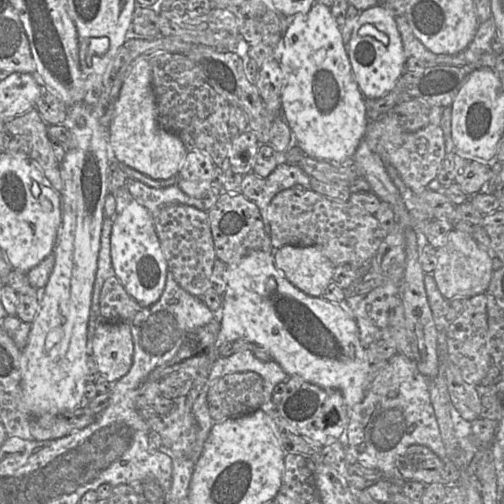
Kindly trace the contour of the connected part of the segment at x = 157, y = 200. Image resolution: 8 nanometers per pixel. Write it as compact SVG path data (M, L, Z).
M128 179L126 182L126 187L129 189L133 199L148 209L148 211L154 218L154 226L155 226L155 216L157 215L159 209L166 204L182 203L202 210L204 208L203 201L201 198L195 198L185 194L179 188L179 186L177 186L177 184L163 188L154 188L136 179Z

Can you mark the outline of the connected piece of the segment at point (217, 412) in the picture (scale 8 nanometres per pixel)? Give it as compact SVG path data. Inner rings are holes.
M256 372L226 374L210 384L207 404L214 422L250 414L263 406L263 380Z

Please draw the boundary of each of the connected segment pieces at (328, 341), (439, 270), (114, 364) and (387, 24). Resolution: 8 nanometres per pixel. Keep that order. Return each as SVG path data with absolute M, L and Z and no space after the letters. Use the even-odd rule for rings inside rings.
M265 251L251 252L238 263L228 265L225 282L222 306L214 312L220 322L218 356L221 344L246 339L265 348L288 376L299 376L321 388L337 390L349 409L364 399L368 390L367 355L360 343L356 320L345 307L345 302L333 303L322 296L313 297L300 290L277 268L273 254Z
M456 229L450 230L446 243L436 249L437 264L432 273L440 293L447 299L470 298L485 293L493 273L488 251L481 248L472 235Z
M101 322L93 337L93 358L99 373L115 383L125 376L132 365L133 340L126 322Z
M381 4L359 14L347 44L347 53L353 76L365 99L378 99L392 91L405 72L407 57L395 17Z

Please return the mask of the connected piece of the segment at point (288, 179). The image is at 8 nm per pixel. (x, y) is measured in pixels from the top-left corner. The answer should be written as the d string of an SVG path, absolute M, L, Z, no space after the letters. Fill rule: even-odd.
M279 163L265 179L265 187L254 201L260 210L263 222L265 223L267 218L266 207L278 192L292 187L310 189L310 178L298 164Z

